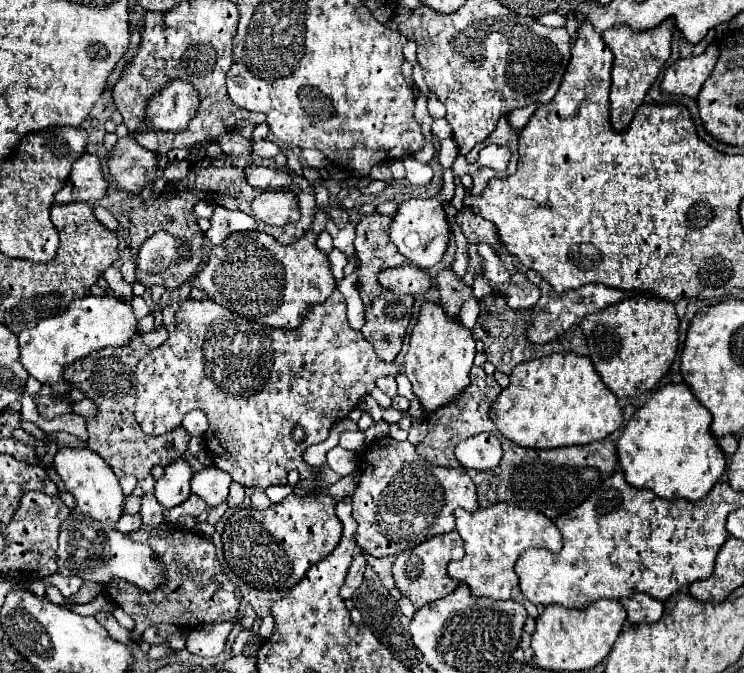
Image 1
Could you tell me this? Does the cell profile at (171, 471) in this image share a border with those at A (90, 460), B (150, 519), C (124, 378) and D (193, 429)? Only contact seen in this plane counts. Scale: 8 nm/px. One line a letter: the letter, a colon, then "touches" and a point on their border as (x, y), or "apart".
A: apart
B: touches (158, 501)
C: touches (172, 462)
D: apart

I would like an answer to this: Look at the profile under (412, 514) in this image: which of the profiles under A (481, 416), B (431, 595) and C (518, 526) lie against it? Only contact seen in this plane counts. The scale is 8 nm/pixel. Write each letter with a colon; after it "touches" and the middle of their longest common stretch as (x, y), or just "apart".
A: touches (432, 462)
B: touches (425, 540)
C: touches (465, 510)

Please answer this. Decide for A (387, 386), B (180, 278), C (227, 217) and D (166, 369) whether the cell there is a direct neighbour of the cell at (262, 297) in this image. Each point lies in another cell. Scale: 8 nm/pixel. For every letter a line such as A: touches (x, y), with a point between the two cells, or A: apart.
A: apart
B: touches (195, 275)
C: touches (234, 232)
D: touches (268, 324)

